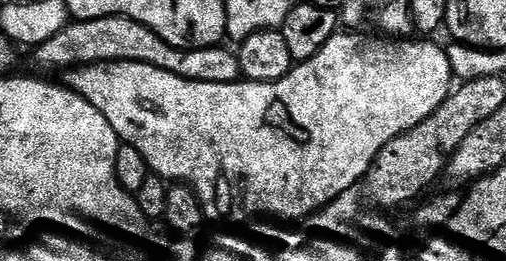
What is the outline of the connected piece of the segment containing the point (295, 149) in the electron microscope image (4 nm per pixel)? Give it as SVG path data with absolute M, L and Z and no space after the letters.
M339 33L333 35L308 61L291 67L290 72L271 83L251 83L239 81L236 83L205 83L192 81L180 77L176 73L168 73L156 65L137 63L136 61L108 61L107 63L89 63L87 67L71 67L65 72L65 86L83 95L92 106L112 125L119 140L131 143L140 153L144 153L144 161L148 161L151 172L161 175L167 181L189 183L200 197L200 205L204 209L207 220L214 223L242 223L253 215L283 215L286 219L302 219L305 215L313 216L340 197L346 191L353 191L365 180L370 166L376 161L380 149L388 145L396 137L400 137L408 129L420 125L424 117L428 117L444 100L449 97L452 90L452 76L450 62L445 50L434 43L429 43L426 37L381 37L382 39L369 39L362 33Z

